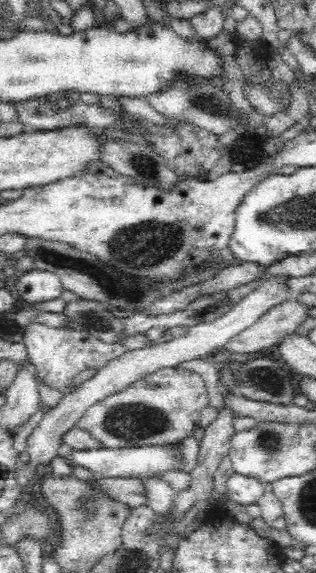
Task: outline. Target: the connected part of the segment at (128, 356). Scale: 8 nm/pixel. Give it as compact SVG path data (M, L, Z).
M269 275L266 278L266 281L259 289L235 303L233 309L223 317L219 317L211 323L201 323L190 327L185 335L172 338L170 341L155 342L141 349L125 351L117 359L109 361L109 365L105 365L101 371L83 381L71 393L63 394L54 408L43 415L42 420L28 436L25 450L29 455L29 461L25 464L17 464L16 479L18 484L24 490L27 490L36 474L37 467L49 463L53 457L57 456L57 448L61 445L62 433L75 426L81 414L88 407L91 407L97 401L101 401L101 399L109 397L111 394L125 389L135 381L143 379L146 375L163 369L163 367L176 367L182 361L189 361L224 349L230 339L254 324L270 307L273 307L276 303L281 303L281 300L293 297L292 293L285 288L285 281L289 279L288 275Z

